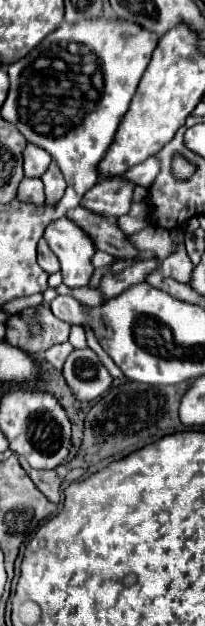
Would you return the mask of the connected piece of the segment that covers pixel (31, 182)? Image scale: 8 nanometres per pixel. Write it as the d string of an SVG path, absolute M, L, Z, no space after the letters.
M25 177L19 185L19 193L17 193L19 201L25 203L45 203L45 191L43 191L43 183L37 177Z

